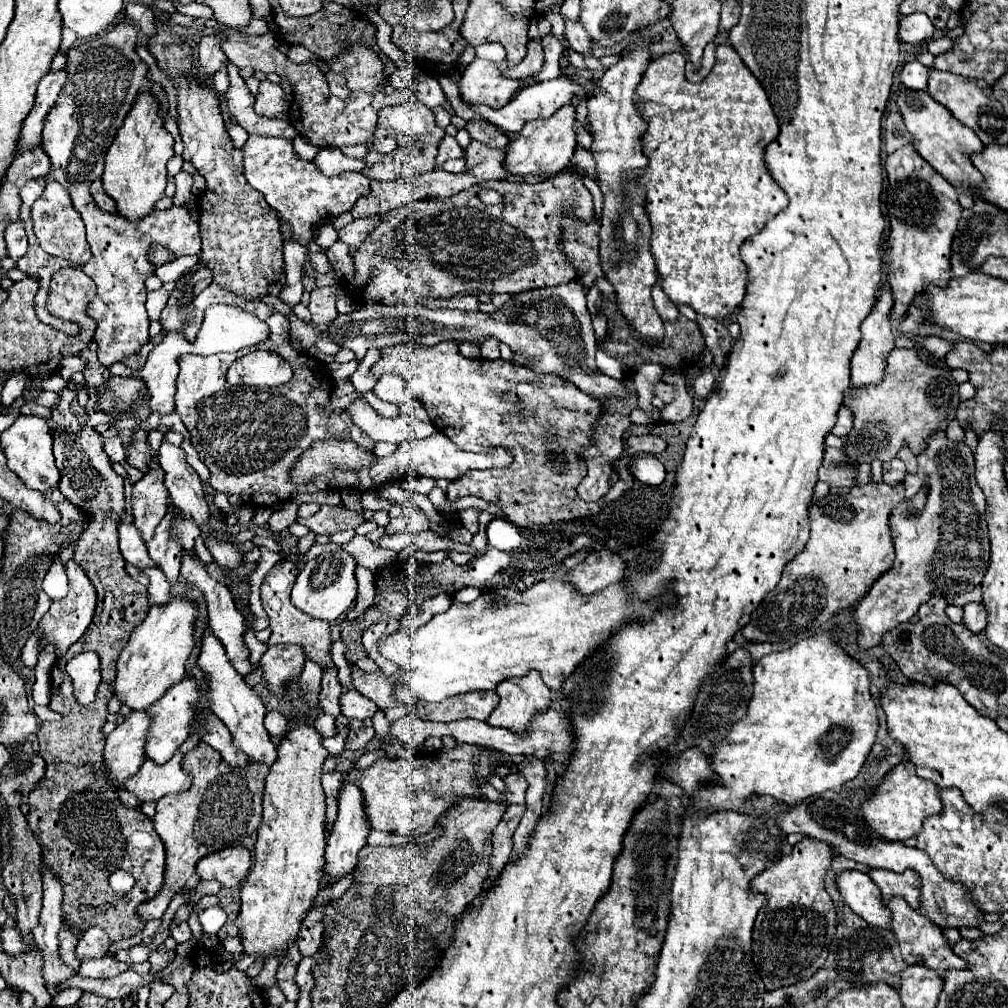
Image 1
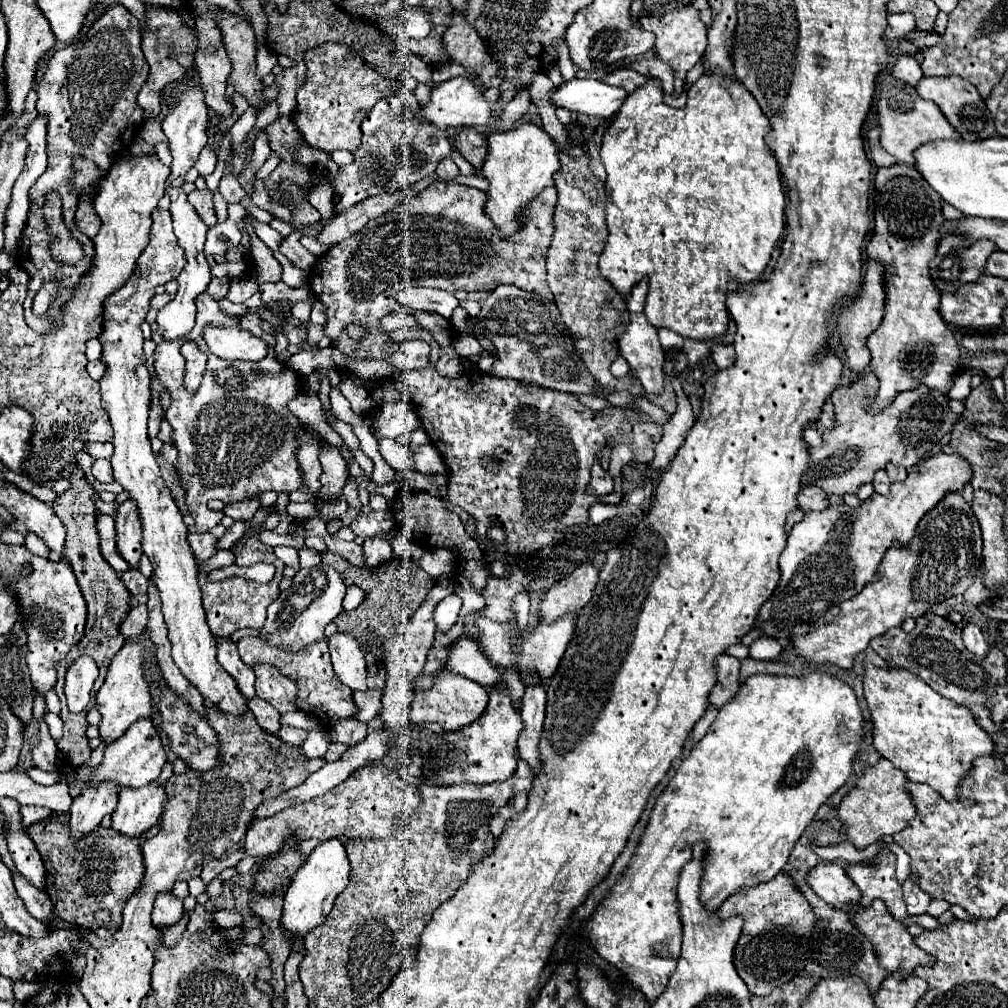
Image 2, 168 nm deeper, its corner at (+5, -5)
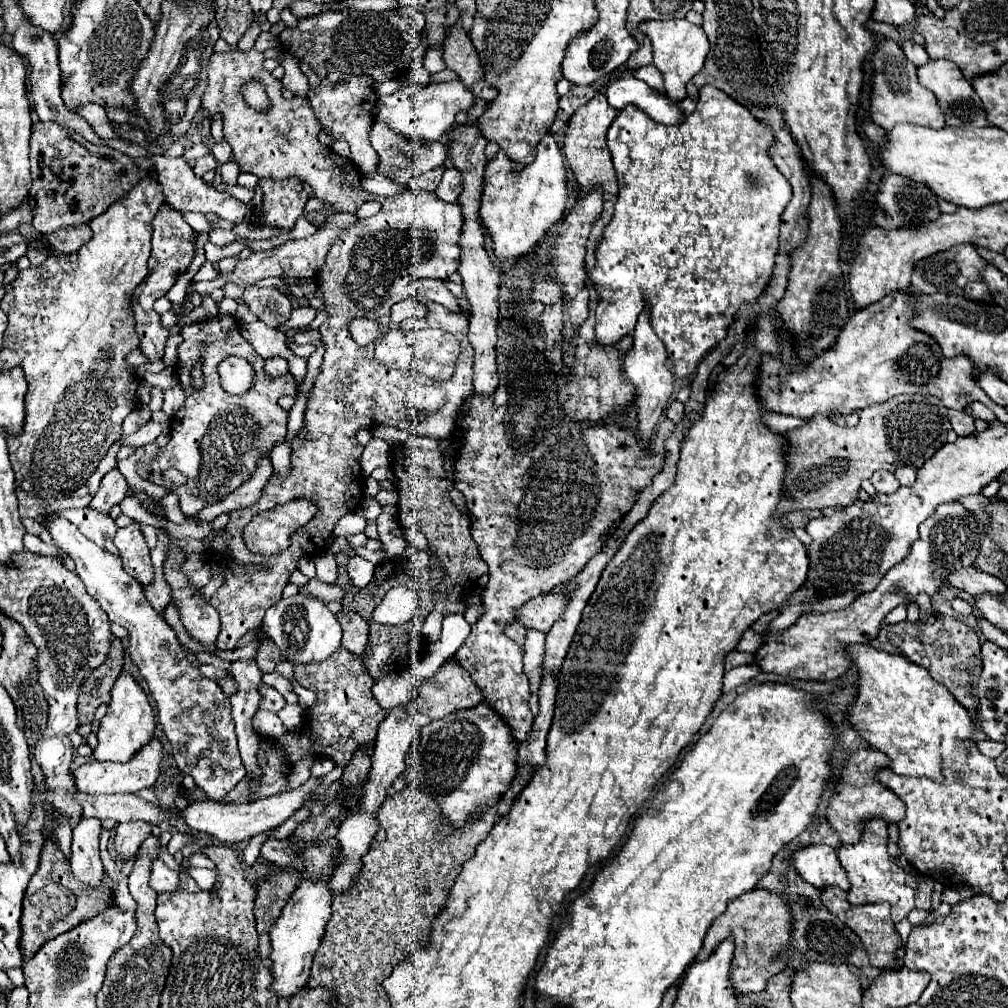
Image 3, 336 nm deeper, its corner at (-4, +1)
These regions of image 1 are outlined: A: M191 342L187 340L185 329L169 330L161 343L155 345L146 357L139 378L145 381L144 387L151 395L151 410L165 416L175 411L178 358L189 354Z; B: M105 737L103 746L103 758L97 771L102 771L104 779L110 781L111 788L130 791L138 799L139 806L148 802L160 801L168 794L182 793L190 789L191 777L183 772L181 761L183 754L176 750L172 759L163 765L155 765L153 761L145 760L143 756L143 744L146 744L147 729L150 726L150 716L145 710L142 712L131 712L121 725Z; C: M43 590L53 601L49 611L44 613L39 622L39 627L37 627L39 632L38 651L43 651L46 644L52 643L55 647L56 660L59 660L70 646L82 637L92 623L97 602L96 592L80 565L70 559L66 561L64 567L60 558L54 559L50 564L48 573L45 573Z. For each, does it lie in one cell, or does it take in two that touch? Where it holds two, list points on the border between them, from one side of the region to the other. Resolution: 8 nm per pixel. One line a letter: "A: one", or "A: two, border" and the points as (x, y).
A: one
B: two, border (145, 760), (134, 774), (122, 788)
C: two, border (65, 567), (68, 582), (67, 592), (61, 598), (53, 600)

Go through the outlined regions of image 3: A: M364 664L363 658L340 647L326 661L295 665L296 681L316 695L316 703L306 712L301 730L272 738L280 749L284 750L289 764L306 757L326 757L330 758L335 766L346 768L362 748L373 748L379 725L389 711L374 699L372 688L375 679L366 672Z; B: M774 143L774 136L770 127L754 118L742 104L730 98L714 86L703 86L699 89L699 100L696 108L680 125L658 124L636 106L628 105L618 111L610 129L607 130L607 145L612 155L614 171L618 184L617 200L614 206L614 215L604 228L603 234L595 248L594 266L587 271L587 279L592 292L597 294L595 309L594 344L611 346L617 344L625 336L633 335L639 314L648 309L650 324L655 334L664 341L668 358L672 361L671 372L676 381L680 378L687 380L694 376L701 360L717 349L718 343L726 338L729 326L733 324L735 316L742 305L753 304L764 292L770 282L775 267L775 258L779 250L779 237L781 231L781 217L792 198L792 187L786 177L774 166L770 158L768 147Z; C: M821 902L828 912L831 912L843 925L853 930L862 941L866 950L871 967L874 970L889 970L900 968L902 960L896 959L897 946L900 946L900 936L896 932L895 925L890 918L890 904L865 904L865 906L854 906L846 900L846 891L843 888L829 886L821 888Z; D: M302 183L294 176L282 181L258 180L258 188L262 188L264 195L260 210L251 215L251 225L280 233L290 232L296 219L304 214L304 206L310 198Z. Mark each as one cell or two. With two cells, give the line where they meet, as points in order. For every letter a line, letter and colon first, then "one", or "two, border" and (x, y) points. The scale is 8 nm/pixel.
A: one
B: one
C: one
D: one

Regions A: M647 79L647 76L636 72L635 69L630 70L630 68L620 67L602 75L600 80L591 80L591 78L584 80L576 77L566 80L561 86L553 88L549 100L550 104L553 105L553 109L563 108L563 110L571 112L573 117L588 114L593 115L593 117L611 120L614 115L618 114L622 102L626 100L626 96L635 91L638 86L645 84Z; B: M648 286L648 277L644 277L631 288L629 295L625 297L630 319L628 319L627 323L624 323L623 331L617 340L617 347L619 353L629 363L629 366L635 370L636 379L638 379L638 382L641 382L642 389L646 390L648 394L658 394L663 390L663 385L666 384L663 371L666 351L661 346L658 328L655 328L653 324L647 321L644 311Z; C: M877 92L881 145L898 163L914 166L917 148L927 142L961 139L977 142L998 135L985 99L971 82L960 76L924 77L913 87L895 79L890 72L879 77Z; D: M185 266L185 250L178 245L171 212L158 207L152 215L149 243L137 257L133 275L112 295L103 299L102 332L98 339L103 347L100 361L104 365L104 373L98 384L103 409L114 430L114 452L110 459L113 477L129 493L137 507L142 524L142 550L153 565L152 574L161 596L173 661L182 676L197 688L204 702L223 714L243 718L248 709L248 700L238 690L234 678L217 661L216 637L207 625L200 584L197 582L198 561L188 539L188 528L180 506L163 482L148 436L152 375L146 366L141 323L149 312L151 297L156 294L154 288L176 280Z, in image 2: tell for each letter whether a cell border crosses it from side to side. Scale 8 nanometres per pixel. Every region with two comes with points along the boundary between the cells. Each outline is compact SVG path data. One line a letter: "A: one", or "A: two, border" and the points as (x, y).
A: two, border (599, 80), (609, 85), (622, 87), (628, 93)
B: one
C: two, border (916, 87), (916, 91), (924, 99), (929, 99), (940, 109), (948, 123), (962, 138)
D: one

